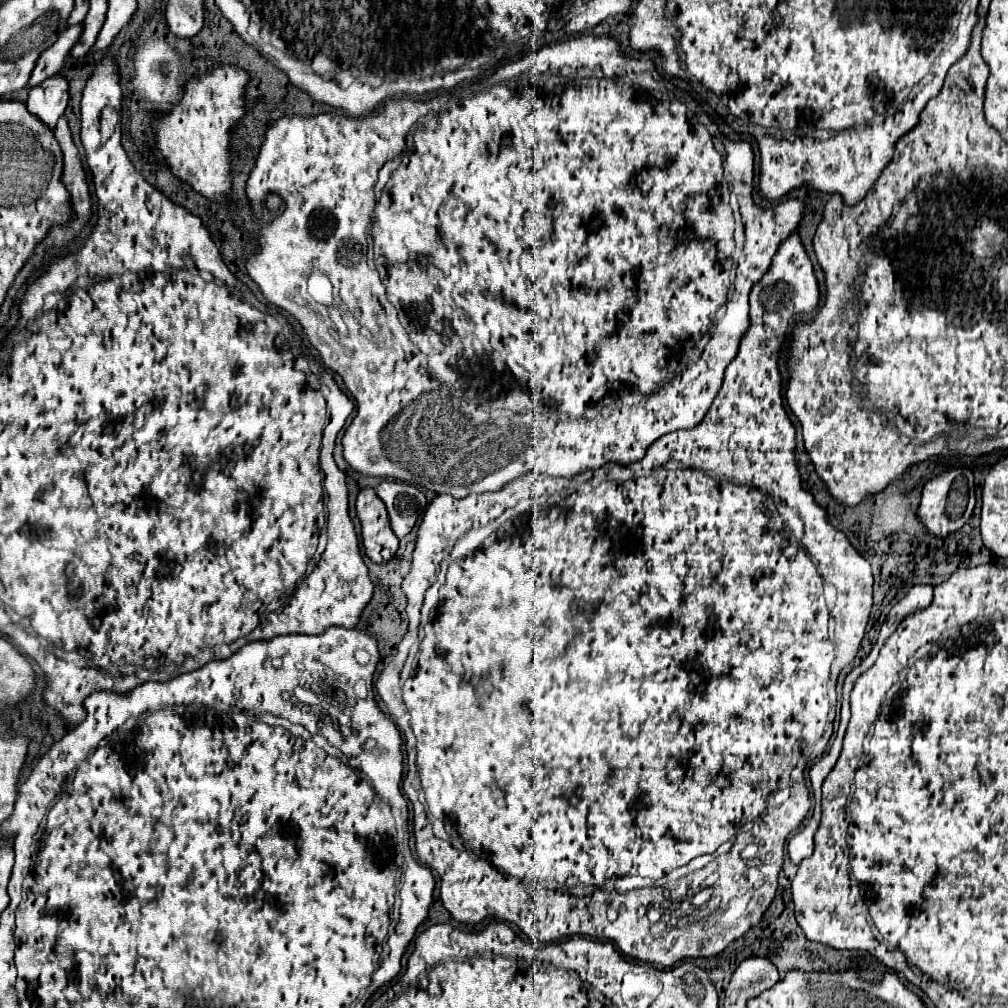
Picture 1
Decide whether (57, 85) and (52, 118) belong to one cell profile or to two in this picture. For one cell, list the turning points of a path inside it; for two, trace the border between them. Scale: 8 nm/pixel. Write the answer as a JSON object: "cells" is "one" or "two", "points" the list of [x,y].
{"cells":"one","points":[[51,102]]}

